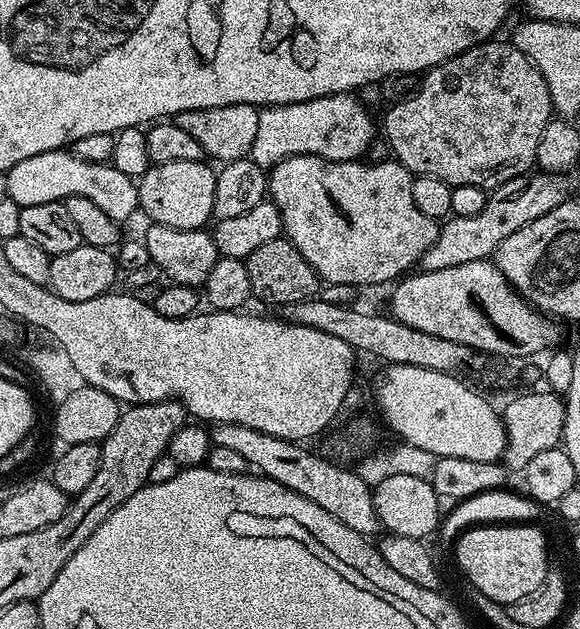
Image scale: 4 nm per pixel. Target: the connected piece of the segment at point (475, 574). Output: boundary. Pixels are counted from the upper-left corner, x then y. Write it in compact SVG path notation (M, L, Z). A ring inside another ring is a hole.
M532 523L485 524L460 533L454 545L456 561L465 579L472 584L471 588L505 607L511 607L539 591L550 564L548 541L543 531L536 527Z

